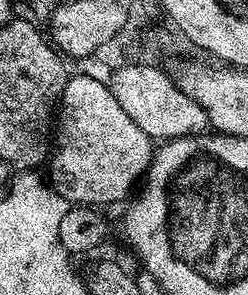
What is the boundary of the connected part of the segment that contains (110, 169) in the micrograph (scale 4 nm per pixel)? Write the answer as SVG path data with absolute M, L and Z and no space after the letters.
M76 73L69 77L58 103L48 162L48 176L59 199L74 206L125 201L150 167L153 153L150 136L121 109L104 80Z

